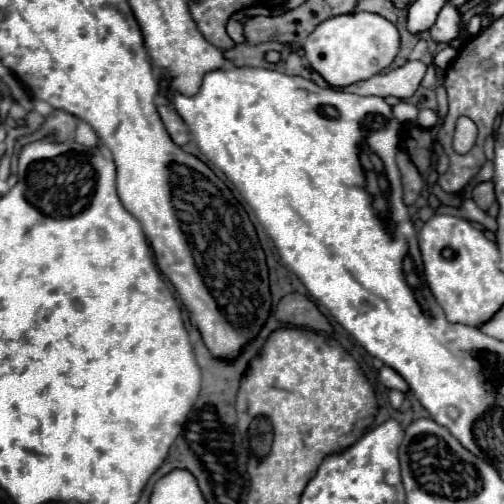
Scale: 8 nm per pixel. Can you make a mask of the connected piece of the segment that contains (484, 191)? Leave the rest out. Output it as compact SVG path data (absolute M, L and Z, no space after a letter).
M485 180L485 182L479 182L475 188L473 188L473 196L475 204L483 210L487 210L493 202L495 202L495 192L493 192L493 182L491 180Z

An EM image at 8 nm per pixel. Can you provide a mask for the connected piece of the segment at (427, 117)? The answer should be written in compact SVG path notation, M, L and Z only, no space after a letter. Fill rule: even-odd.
M425 108L419 112L419 126L421 128L433 128L437 124L437 112L431 108Z

